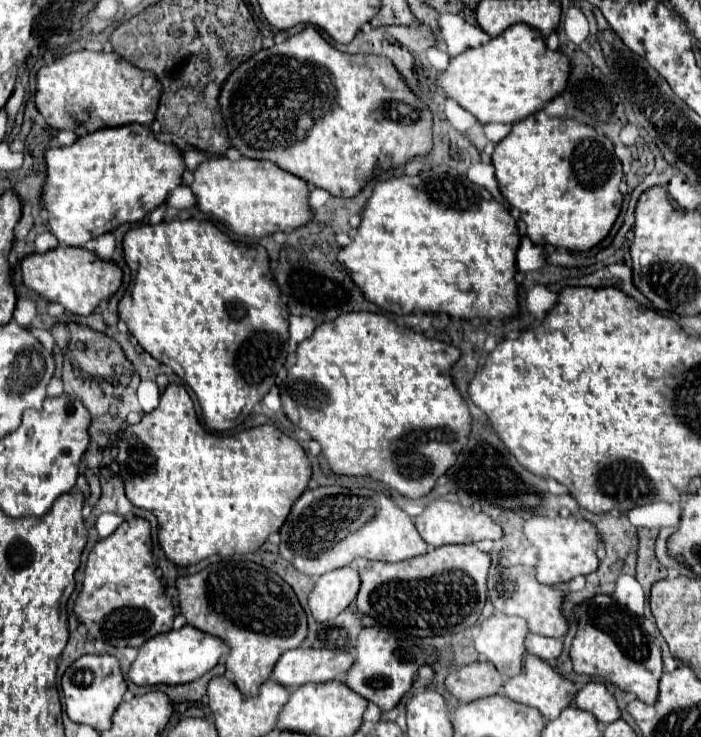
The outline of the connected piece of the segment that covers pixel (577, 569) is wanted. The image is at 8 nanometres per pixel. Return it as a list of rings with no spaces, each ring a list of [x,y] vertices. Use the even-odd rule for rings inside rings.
[[[533,516],[525,522],[523,528],[527,540],[539,548],[539,564],[537,564],[537,580],[547,586],[559,586],[575,576],[587,576],[597,570],[597,544],[601,540],[597,528],[581,516]]]

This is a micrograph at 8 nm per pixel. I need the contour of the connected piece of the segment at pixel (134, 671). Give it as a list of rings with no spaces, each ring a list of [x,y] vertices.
[[[185,624],[179,630],[171,630],[171,632],[165,632],[147,640],[147,644],[139,648],[139,656],[129,670],[129,678],[137,686],[187,684],[187,682],[201,678],[211,668],[215,668],[223,654],[227,654],[227,644],[223,644],[223,640],[211,634],[199,632],[197,628],[191,628],[189,624]]]

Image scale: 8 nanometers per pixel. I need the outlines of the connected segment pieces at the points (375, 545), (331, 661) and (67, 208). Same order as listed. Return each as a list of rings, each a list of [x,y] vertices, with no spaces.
[[[321,486],[315,490],[305,490],[301,498],[293,504],[285,524],[279,530],[281,544],[279,554],[291,562],[299,572],[307,576],[321,576],[325,572],[349,566],[355,558],[363,556],[369,560],[383,562],[401,562],[413,556],[421,556],[427,552],[427,544],[419,536],[411,516],[407,516],[391,498],[383,492],[375,492],[369,488],[343,488],[343,486]]]
[[[295,648],[285,652],[271,678],[287,688],[297,688],[309,682],[327,682],[345,676],[351,668],[353,656],[333,650],[315,650],[315,648]]]
[[[129,124],[123,128],[105,128],[79,138],[67,148],[49,148],[47,160],[47,182],[43,204],[49,212],[49,230],[57,236],[61,246],[83,246],[91,238],[107,234],[121,224],[141,222],[151,210],[165,204],[167,196],[181,184],[185,162],[183,154],[175,144],[159,142],[149,126]]]

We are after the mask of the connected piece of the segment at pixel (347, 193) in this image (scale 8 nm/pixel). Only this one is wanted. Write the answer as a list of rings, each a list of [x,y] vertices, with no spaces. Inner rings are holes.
[[[313,26],[243,62],[227,78],[219,102],[231,142],[243,156],[269,160],[341,198],[357,196],[377,168],[391,170],[433,148],[433,114],[411,92],[395,64],[387,56],[339,52]]]

